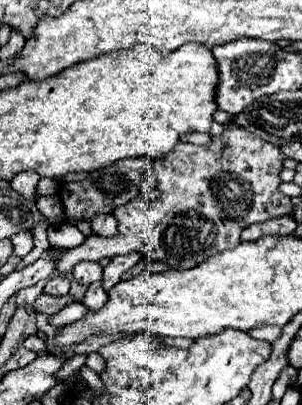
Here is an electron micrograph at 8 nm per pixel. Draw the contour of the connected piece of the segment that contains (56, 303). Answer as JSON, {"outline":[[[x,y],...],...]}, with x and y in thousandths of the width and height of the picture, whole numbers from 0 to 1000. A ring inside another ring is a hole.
{"outline":[[[136,723],[116,743],[116,763],[123,768],[142,768],[142,773],[162,773],[162,778],[182,778],[195,773],[222,748],[235,748],[242,733],[235,728],[209,728],[209,733],[175,733],[175,728],[156,728],[156,723]]]}

